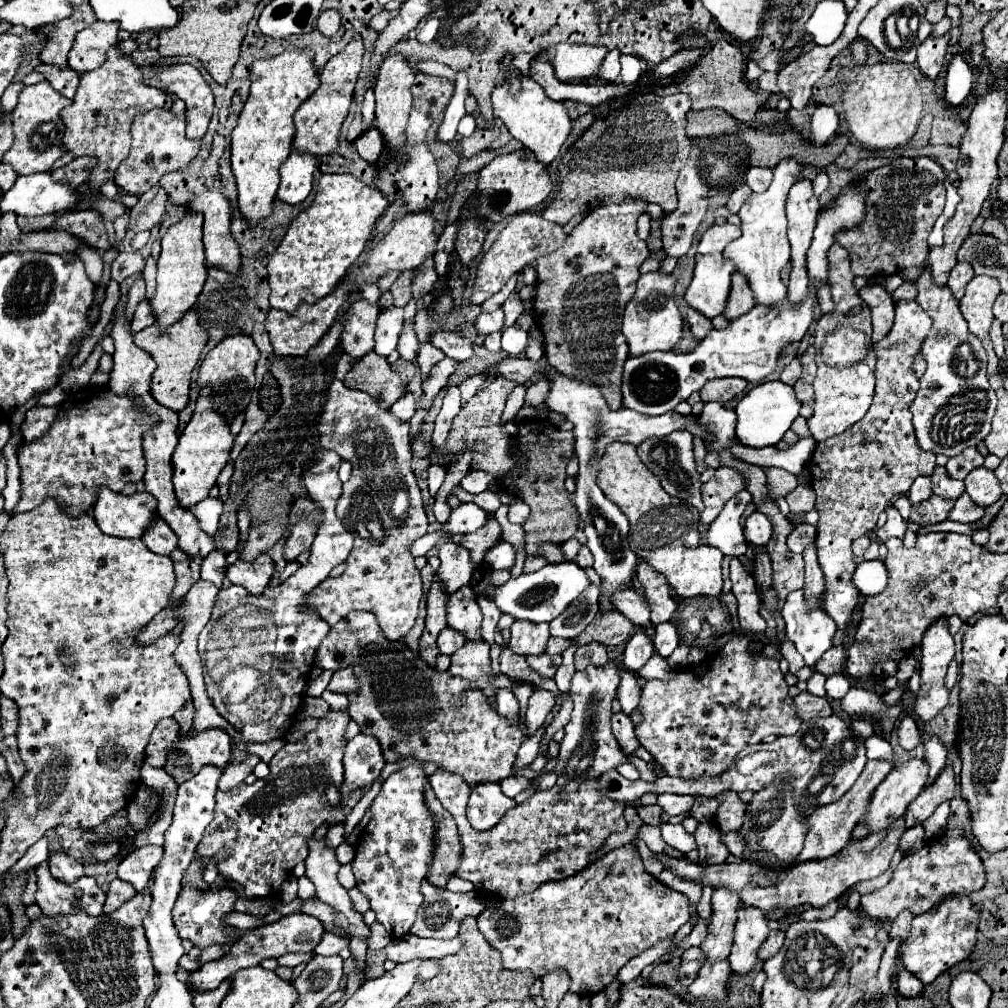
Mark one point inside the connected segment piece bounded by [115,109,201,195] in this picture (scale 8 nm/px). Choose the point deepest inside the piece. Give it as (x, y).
(159, 145)

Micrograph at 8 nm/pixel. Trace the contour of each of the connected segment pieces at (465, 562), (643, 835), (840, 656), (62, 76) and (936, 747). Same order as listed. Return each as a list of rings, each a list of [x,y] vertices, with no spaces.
[[[447,541],[439,549],[439,559],[441,559],[441,567],[437,571],[437,581],[441,583],[447,595],[455,593],[461,585],[467,585],[471,581],[473,567],[467,549],[459,547],[453,541]]]
[[[641,825],[637,837],[643,839],[645,845],[647,845],[651,851],[663,851],[663,845],[665,845],[665,843],[663,843],[663,839],[661,839],[659,827],[653,827],[653,825]]]
[[[843,645],[831,647],[831,651],[827,651],[827,655],[823,655],[823,659],[819,659],[819,663],[815,665],[815,671],[823,673],[825,677],[835,675],[835,673],[843,673],[845,671],[845,649],[843,649]]]
[[[39,63],[35,67],[37,73],[41,73],[55,89],[59,89],[59,93],[63,93],[65,97],[73,97],[75,89],[79,85],[79,75],[73,69],[59,69],[59,67],[51,67],[45,63]]]
[[[931,737],[923,745],[925,745],[925,763],[929,765],[929,781],[927,781],[929,787],[939,777],[939,773],[947,763],[947,747],[939,737]]]

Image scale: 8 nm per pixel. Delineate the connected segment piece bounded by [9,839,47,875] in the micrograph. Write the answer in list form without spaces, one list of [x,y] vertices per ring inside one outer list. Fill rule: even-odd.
[[[39,839],[33,847],[27,849],[27,853],[11,867],[11,875],[17,875],[17,873],[25,873],[25,871],[31,871],[37,863],[45,861],[47,859],[47,841],[45,839]]]

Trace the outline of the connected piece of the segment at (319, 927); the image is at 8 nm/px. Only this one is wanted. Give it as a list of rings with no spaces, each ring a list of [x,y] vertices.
[[[305,913],[285,915],[285,917],[281,917],[281,919],[275,921],[275,923],[257,927],[257,929],[249,931],[247,935],[239,937],[239,941],[233,943],[233,947],[229,949],[229,953],[225,953],[225,955],[223,955],[221,959],[217,959],[217,961],[209,961],[209,963],[203,965],[199,971],[193,971],[191,977],[187,979],[187,983],[189,983],[193,989],[207,991],[207,989],[215,989],[223,979],[231,977],[231,975],[237,973],[239,969],[259,965],[263,959],[269,959],[269,957],[275,957],[275,959],[277,959],[277,957],[281,957],[281,955],[285,955],[285,953],[313,953],[315,947],[319,945],[319,939],[323,937],[323,933],[325,933],[323,923],[319,923],[319,919],[315,919],[315,917],[311,917],[311,915],[305,915]]]

